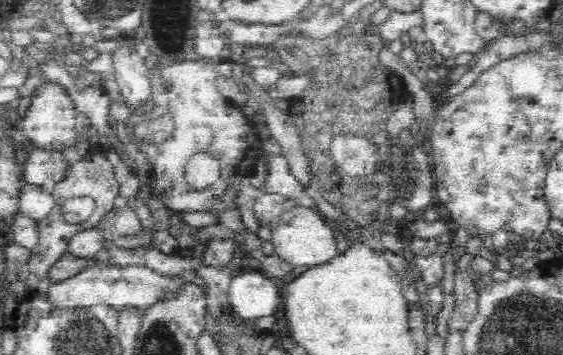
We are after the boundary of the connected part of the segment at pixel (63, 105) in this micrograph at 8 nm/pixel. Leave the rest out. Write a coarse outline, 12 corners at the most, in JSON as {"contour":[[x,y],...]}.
{"contour":[[60,85],[36,88],[21,120],[36,151],[70,150],[76,109]]}

